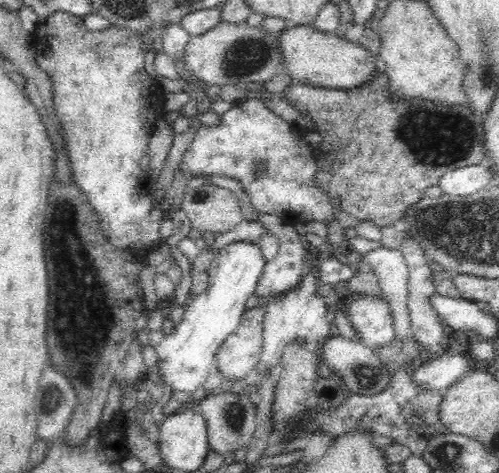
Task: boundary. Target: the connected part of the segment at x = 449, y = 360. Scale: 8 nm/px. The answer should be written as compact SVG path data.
M443 352L440 356L431 359L427 365L416 369L411 381L423 391L445 391L470 372L472 360L469 353L449 355Z

